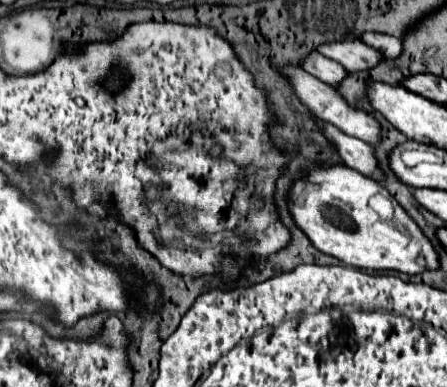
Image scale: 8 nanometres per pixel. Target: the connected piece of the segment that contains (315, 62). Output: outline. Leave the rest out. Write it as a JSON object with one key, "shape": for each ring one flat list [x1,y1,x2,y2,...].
{"shape":[[311,51,311,53,303,59,301,65,303,65,303,69,305,69,307,73,315,75,319,81,329,83,329,85,333,85,333,87,347,75,347,71,345,71,339,63,327,59,325,55,319,55,317,51]]}

